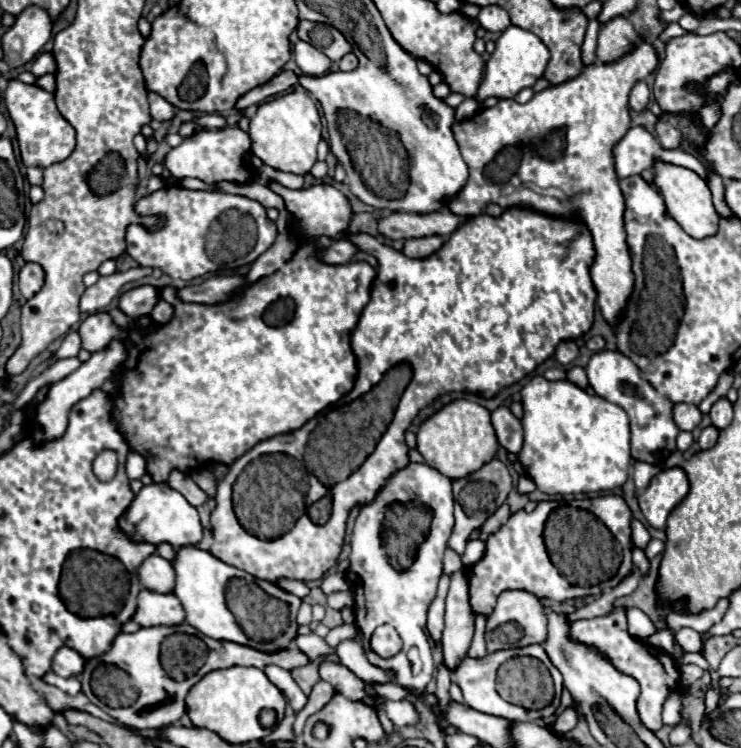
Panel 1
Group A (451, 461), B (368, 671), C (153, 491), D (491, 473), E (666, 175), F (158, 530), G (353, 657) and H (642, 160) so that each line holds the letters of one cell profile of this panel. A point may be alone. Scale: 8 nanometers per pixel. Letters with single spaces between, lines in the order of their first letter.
A
B G
C F
D
E
H

